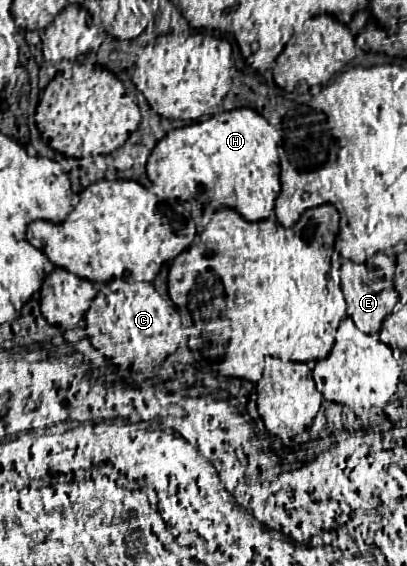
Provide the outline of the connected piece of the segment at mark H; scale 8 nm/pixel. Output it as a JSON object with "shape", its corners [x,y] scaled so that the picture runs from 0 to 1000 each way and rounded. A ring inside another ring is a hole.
{"shape":[[[587,189],[572,196],[548,196],[509,214],[469,217],[415,231],[376,263],[361,288],[361,316],[396,330],[405,352],[445,352],[494,366],[504,387],[538,369],[582,369],[612,390],[646,390],[666,380],[676,352],[690,341],[686,316],[686,281],[681,281],[681,239],[671,221],[646,210],[622,189]]]}

